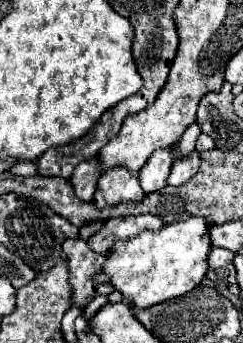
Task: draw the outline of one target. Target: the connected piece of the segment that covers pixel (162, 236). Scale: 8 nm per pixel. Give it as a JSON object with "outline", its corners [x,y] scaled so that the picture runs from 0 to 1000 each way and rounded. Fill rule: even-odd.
{"outline":[[[778,633],[770,644],[679,656],[663,673],[588,673],[539,703],[481,703],[424,784],[391,802],[391,825],[457,825],[531,895],[605,901],[720,872],[802,843],[852,796],[852,738],[868,726],[852,668],[844,638]]]}

